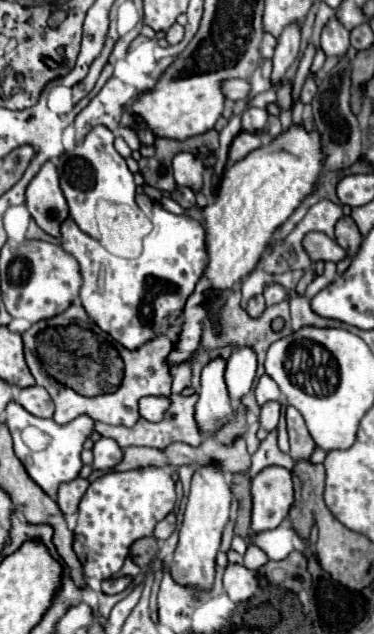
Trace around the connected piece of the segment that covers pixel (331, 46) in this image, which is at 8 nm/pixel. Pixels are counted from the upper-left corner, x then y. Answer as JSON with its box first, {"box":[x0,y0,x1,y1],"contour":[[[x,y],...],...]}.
{"box":[320,17,350,57],"contour":[[[332,17],[322,29],[320,47],[326,55],[334,55],[334,57],[344,55],[346,49],[350,47],[350,31],[336,17]]]}

